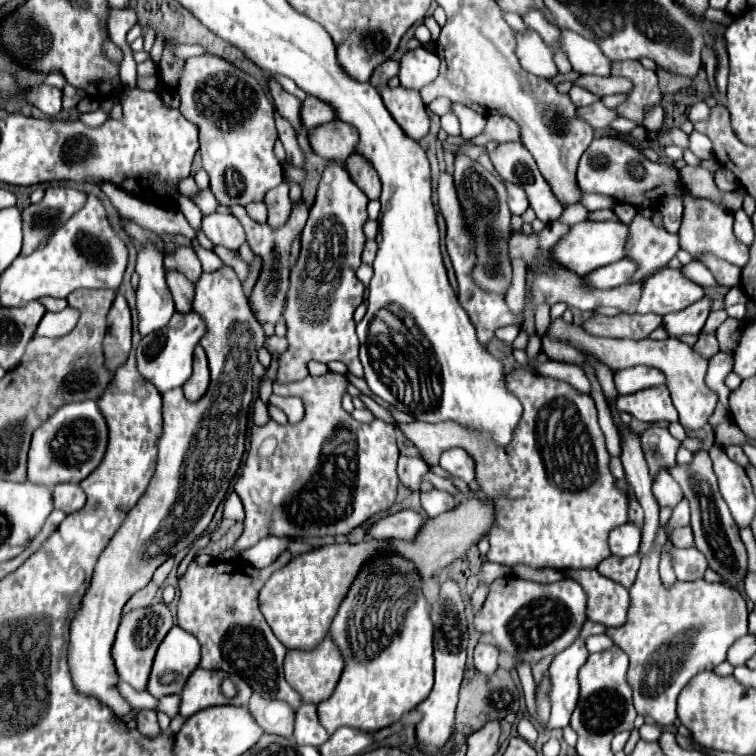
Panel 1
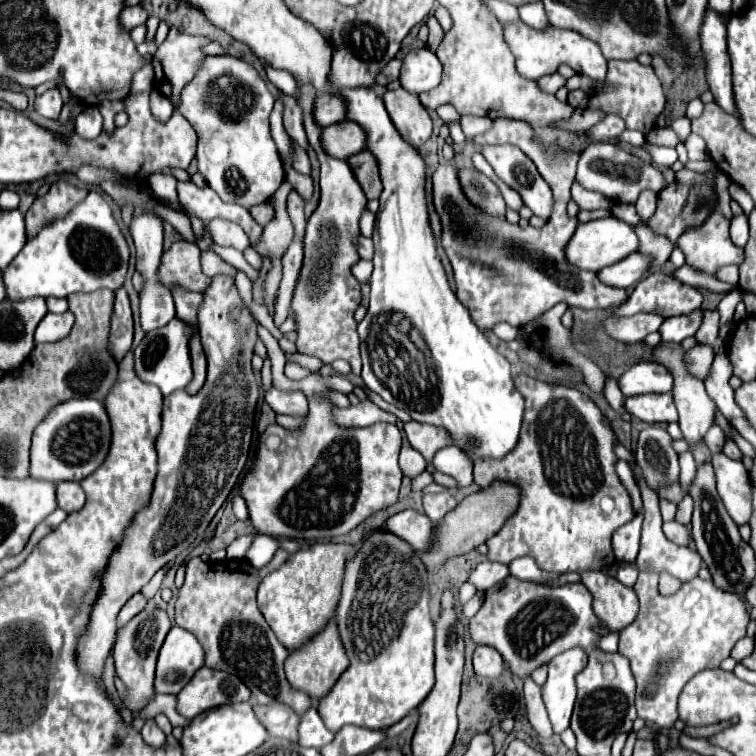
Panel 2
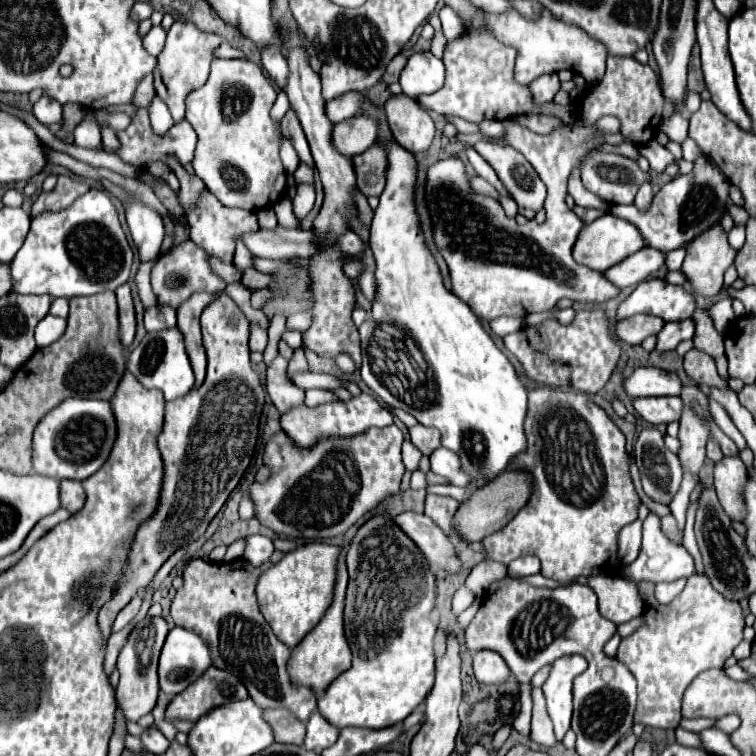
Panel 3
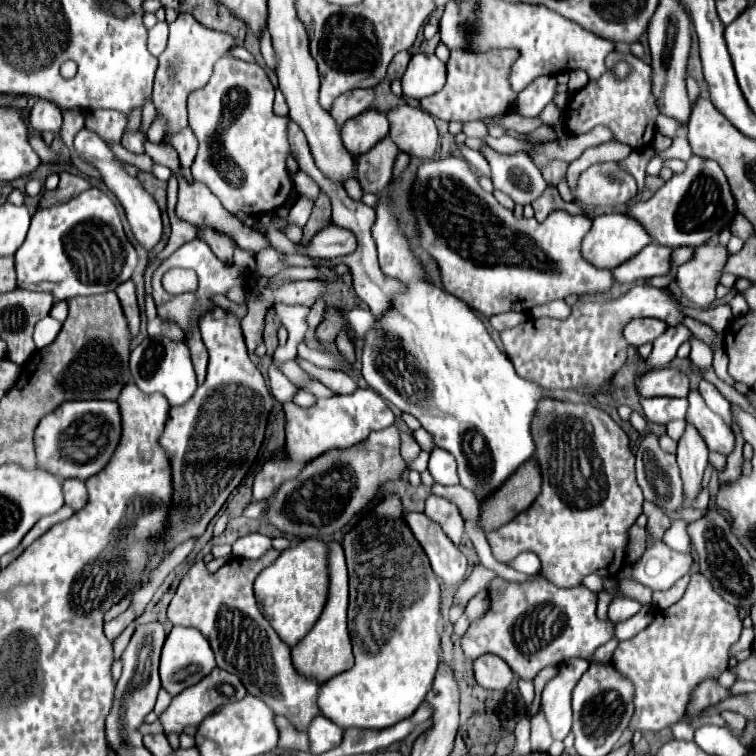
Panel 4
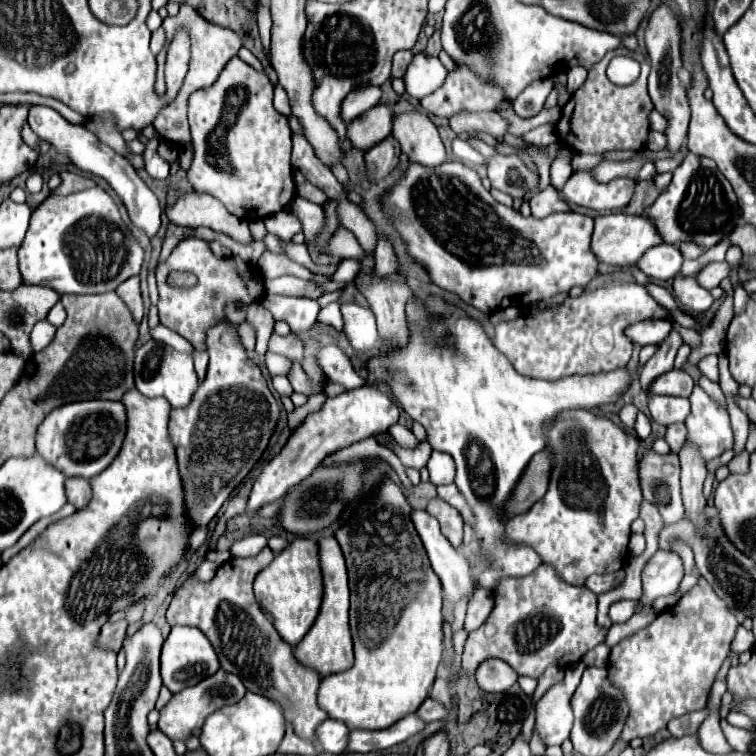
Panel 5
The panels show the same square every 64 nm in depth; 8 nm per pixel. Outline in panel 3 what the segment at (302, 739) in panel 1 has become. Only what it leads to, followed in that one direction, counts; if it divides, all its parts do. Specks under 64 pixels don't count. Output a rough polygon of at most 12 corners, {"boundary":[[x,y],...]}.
{"boundary":[[314,712],[306,722],[304,748],[322,752],[340,730]]}

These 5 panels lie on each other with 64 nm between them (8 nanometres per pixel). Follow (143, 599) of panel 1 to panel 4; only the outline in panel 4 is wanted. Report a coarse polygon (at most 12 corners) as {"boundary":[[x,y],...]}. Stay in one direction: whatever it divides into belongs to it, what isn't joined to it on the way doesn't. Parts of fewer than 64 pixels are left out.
{"boundary":[[128,608],[116,620],[104,624],[104,634],[114,642],[134,620]]}

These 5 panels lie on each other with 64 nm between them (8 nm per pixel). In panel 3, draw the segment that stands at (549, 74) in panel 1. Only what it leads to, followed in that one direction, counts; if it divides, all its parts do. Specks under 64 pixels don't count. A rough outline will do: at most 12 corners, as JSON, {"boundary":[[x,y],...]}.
{"boundary":[[542,8],[482,12],[498,42],[518,50],[514,80],[578,72],[602,80],[606,46]]}

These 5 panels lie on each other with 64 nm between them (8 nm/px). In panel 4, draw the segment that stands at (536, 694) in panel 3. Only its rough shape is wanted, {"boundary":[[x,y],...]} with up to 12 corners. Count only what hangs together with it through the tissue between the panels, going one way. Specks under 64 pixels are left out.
{"boundary":[[540,712],[532,720],[530,742],[534,752],[552,744],[548,724]]}

